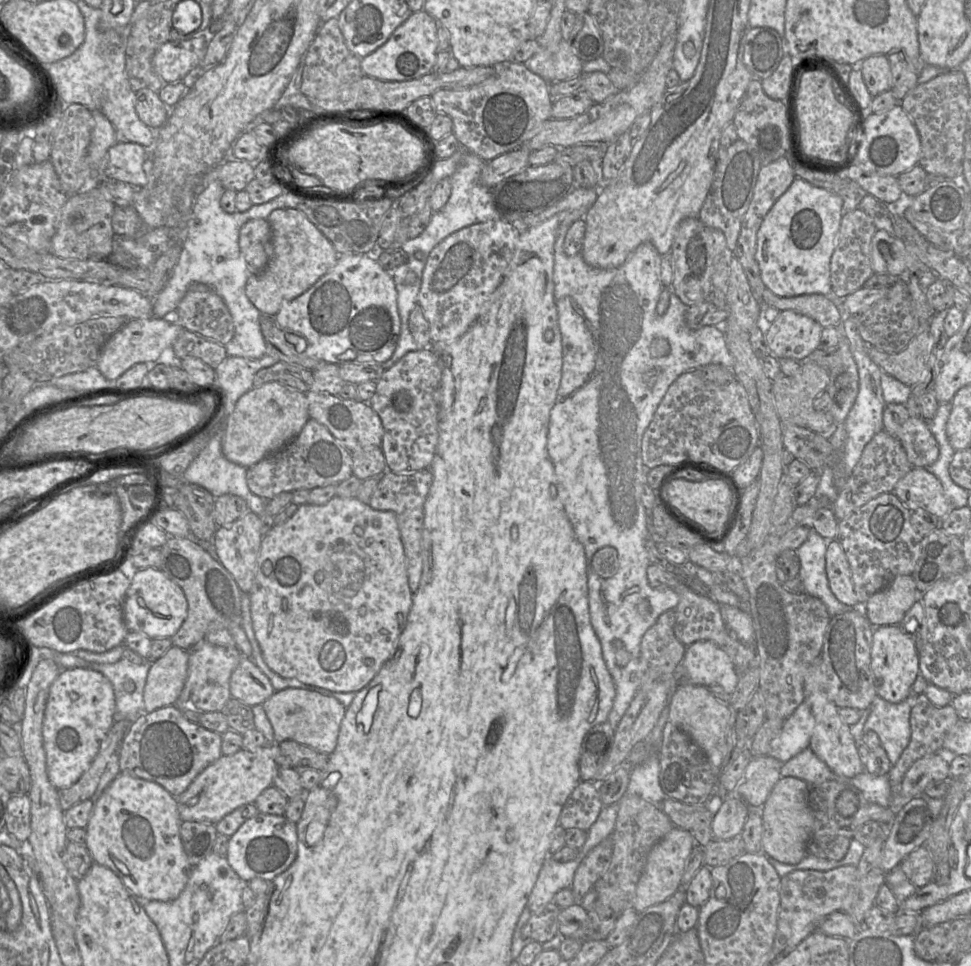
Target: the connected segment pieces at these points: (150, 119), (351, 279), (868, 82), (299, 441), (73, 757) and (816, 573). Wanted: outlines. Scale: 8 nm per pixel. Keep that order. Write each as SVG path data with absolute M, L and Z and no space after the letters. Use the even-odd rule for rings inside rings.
M148 88L136 92L135 109L139 119L152 129L161 128L170 114L170 108L163 103L158 93Z
M341 254L336 264L313 286L283 304L274 320L283 332L298 334L306 341L304 354L333 364L386 362L394 353L400 335L401 319L397 290L391 274L366 254Z
M887 55L867 57L852 67L861 71L864 83L873 98L891 90L892 74Z
M310 418L302 431L281 450L247 468L247 485L253 494L270 500L282 492L338 485L352 475L351 452L325 426Z
M79 667L61 670L50 686L42 725L47 774L49 781L56 789L69 788L89 768L114 723L115 708L116 702L112 684L102 673ZM70 692L77 693L79 698L75 701L71 700Z
M810 528L807 540L796 549L801 562L799 578L803 592L820 599L831 617L842 614L848 607L838 601L832 593L826 573L826 551L828 543L814 528Z

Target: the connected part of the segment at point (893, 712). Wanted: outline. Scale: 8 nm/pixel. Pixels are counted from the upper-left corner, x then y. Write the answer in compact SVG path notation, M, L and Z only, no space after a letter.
M911 694L899 703L891 703L876 696L863 733L873 730L880 738L890 763L894 765L911 738L910 714L918 695Z

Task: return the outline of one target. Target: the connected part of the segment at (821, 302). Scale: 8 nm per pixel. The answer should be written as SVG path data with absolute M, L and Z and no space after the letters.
M765 288L762 295L762 305L772 306L779 310L791 310L805 315L820 326L838 326L841 316L835 304L826 296L821 294L807 294L793 297L780 297Z

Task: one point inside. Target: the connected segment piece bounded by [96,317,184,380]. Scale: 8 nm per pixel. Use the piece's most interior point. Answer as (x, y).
(140, 340)

